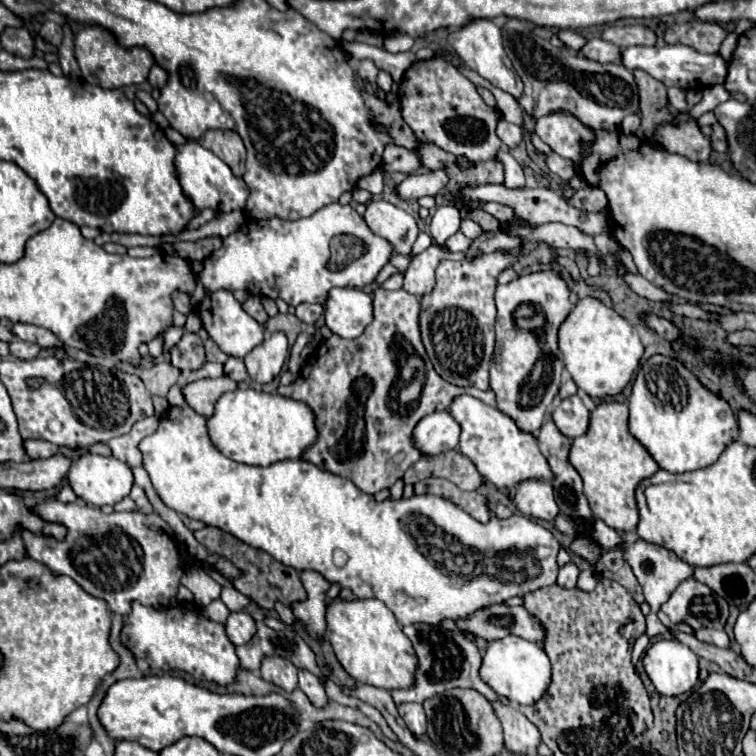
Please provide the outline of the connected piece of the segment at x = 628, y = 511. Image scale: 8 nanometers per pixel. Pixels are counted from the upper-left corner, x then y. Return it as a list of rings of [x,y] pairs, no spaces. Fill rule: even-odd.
[[[602,401],[590,417],[586,435],[576,437],[570,449],[570,463],[584,481],[584,495],[594,517],[602,519],[618,533],[632,533],[640,521],[636,507],[636,487],[644,477],[650,477],[660,467],[646,451],[646,447],[628,431],[628,405]]]

